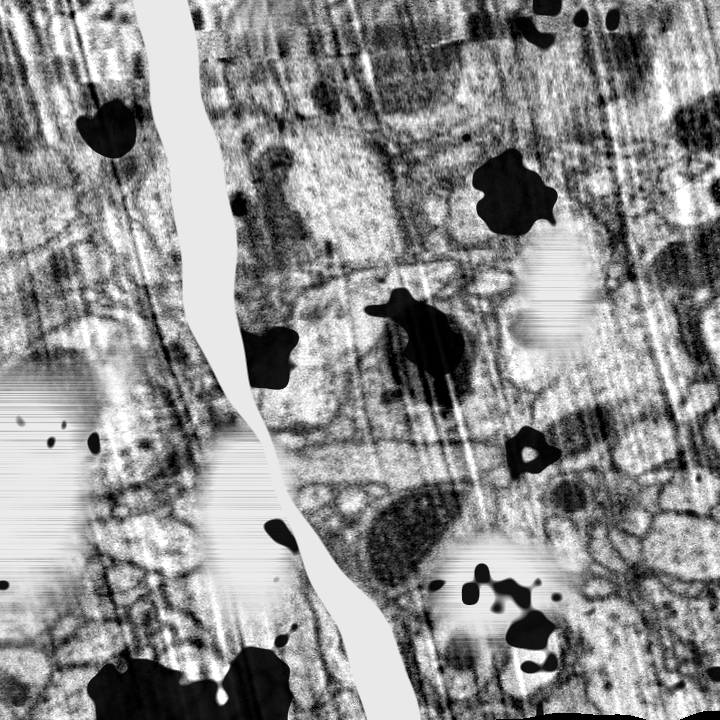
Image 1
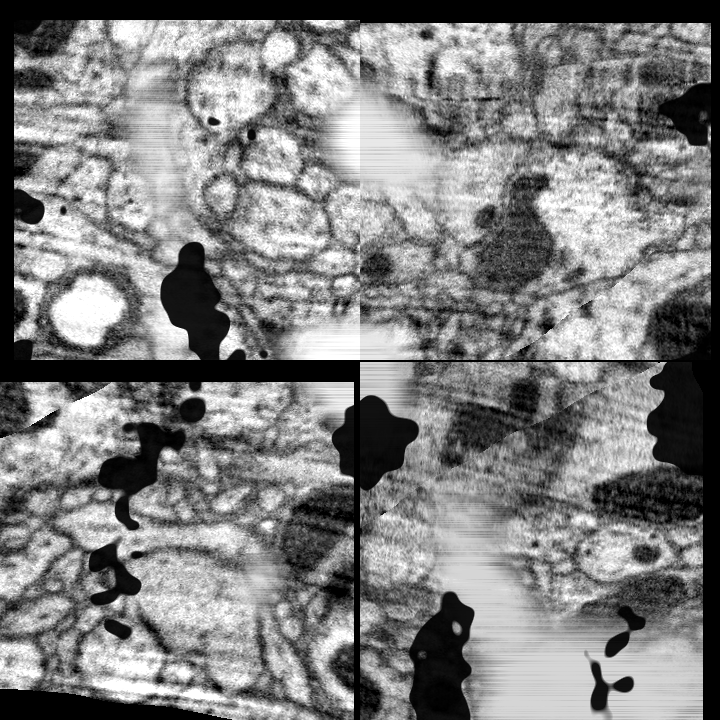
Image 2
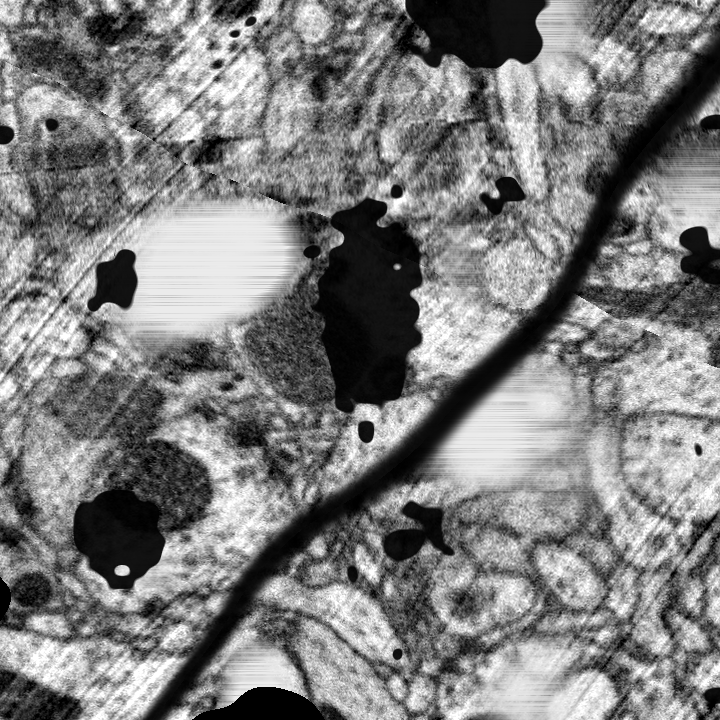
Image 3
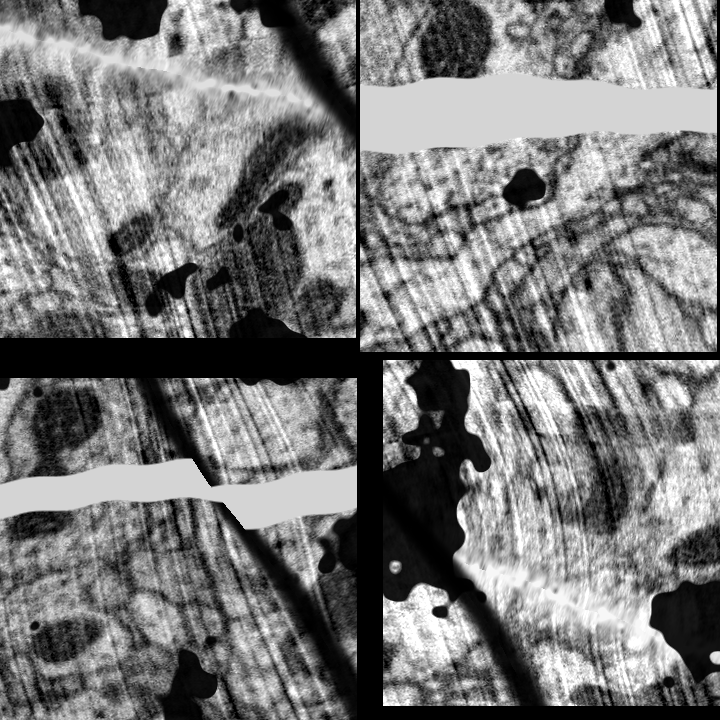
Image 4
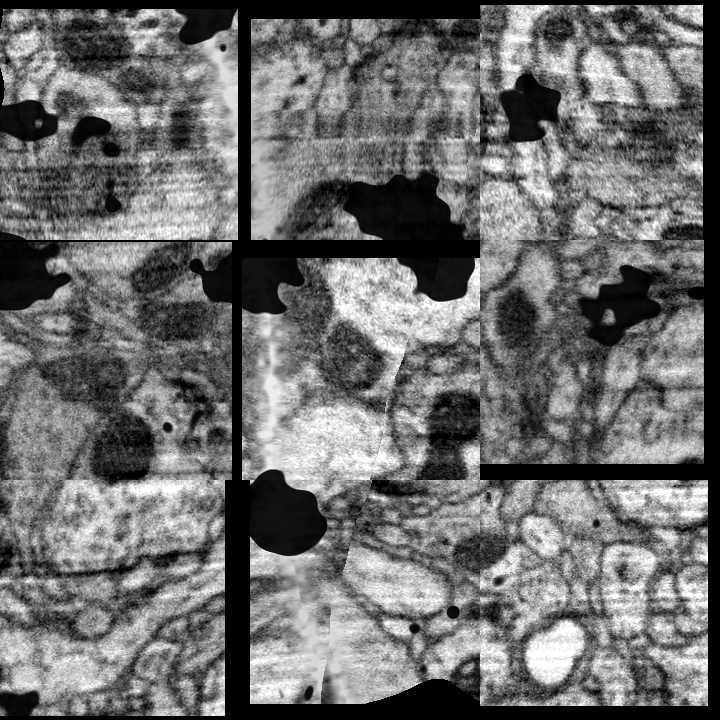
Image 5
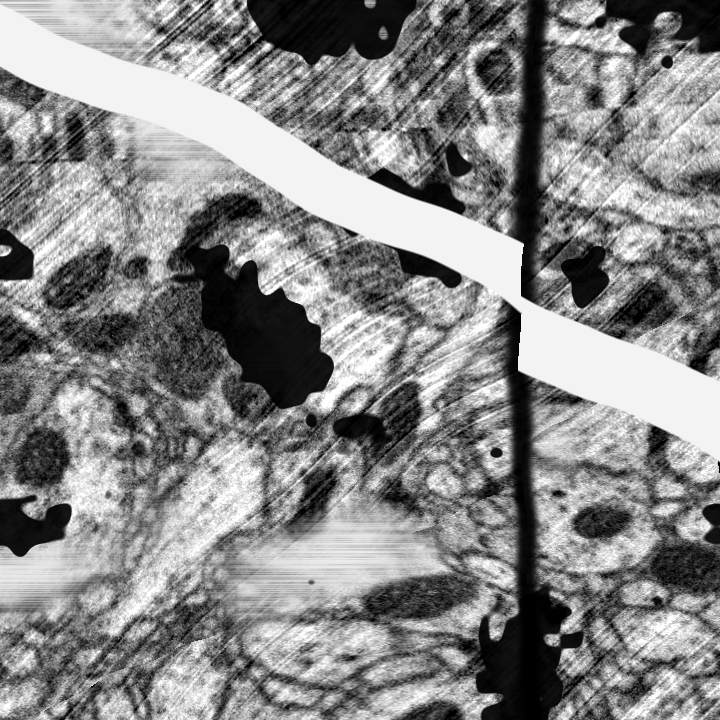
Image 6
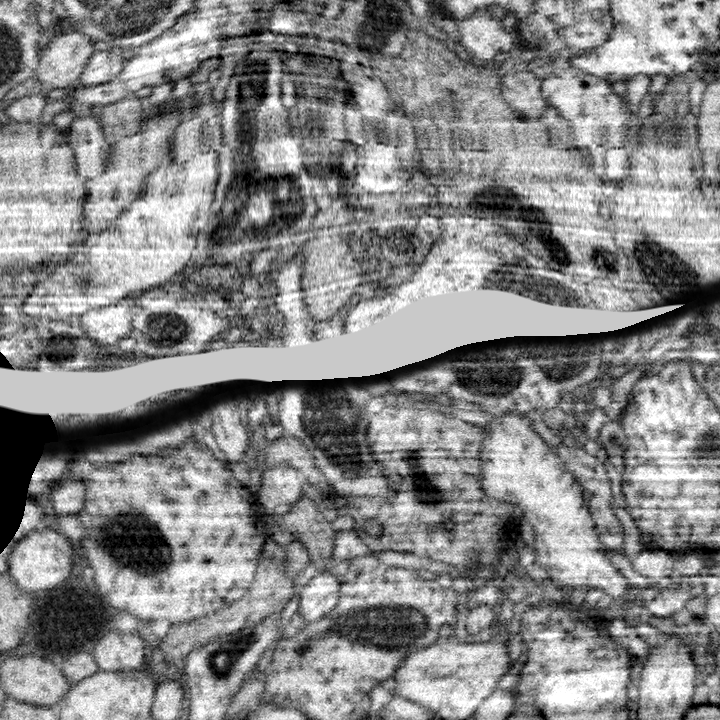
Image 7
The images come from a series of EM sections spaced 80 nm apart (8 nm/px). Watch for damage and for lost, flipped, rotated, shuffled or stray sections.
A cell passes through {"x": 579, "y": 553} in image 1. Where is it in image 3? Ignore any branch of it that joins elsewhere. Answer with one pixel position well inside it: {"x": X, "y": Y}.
{"x": 578, "y": 585}

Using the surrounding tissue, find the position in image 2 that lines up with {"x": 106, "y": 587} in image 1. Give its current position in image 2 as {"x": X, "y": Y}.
{"x": 43, "y": 568}

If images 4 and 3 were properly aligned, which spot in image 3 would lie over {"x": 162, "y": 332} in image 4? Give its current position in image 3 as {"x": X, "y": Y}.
{"x": 223, "y": 398}

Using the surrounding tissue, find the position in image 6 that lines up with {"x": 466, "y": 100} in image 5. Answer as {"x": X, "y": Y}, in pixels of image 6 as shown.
{"x": 389, "y": 93}

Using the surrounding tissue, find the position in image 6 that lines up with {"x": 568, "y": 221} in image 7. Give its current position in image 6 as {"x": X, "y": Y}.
{"x": 173, "y": 225}

